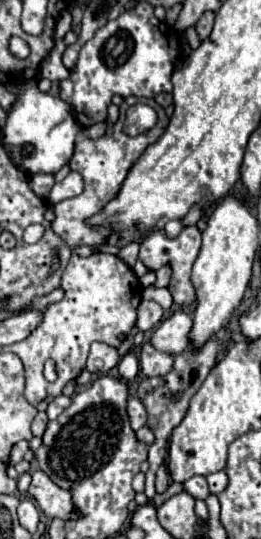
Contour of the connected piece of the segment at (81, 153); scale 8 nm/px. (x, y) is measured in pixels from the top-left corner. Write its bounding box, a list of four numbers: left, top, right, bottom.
[52,96,168,250]

